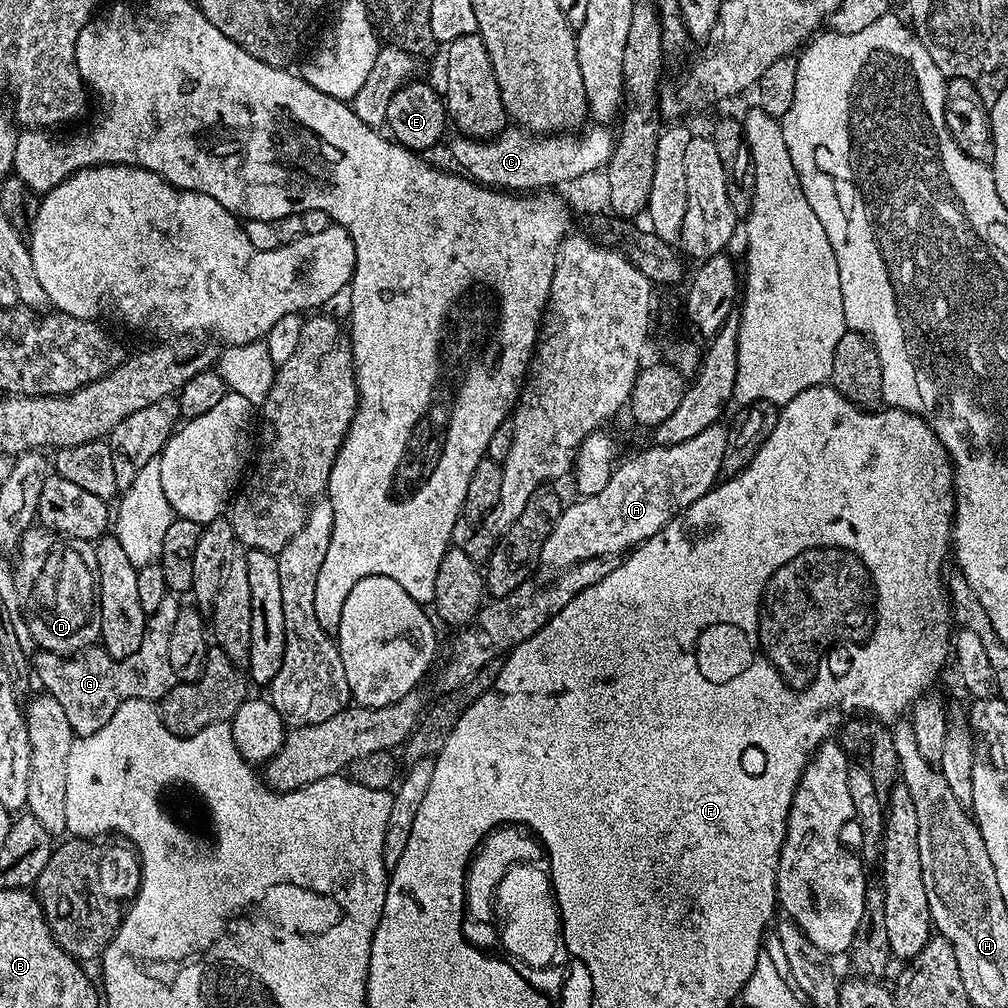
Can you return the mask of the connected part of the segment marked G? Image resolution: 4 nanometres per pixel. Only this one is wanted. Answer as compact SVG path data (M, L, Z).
M175 595L162 598L158 610L151 612L148 625L142 638L142 646L130 654L130 658L115 660L106 654L103 646L93 646L79 654L70 656L59 656L56 652L37 651L34 656L34 676L40 679L40 684L47 695L54 699L66 710L66 718L70 718L70 726L77 737L94 734L96 729L106 726L110 718L114 718L114 710L122 706L127 700L151 700L158 702L173 686L177 678L174 670L170 670L170 630L174 630L174 618L178 618L178 610L182 606L181 601Z

